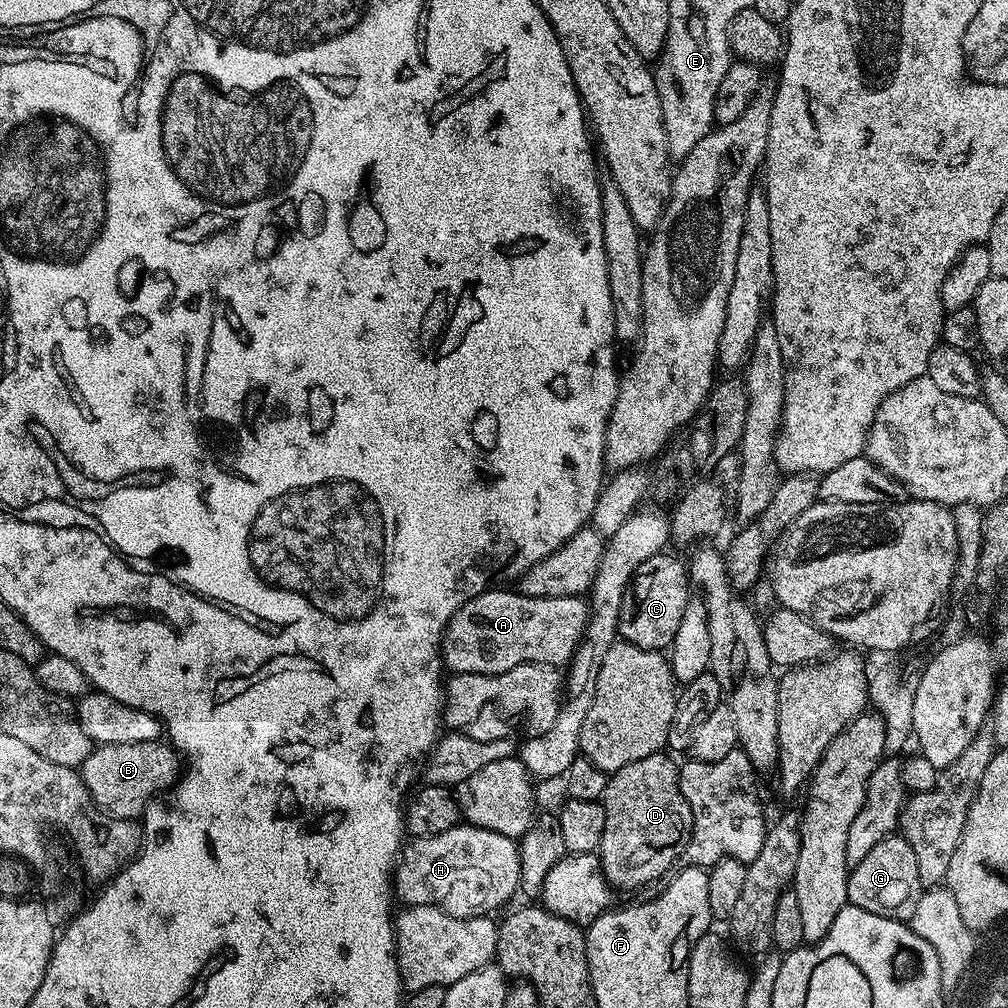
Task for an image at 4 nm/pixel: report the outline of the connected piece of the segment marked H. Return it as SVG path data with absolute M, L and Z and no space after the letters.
M461 822L456 827L450 830L444 830L442 834L434 834L433 836L418 836L409 839L403 845L402 851L396 862L396 870L394 873L394 892L397 897L400 896L405 901L405 905L411 906L414 904L421 904L422 906L434 906L440 908L446 914L457 916L465 920L471 916L487 916L495 913L495 908L500 908L512 895L517 895L520 886L520 845L515 839L506 834L494 834L494 830L486 830L485 828L475 828L473 824Z

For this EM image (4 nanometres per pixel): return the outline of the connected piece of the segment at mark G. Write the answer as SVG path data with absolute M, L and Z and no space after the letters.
M903 835L888 836L882 842L878 842L878 846L874 846L874 850L870 850L866 858L862 858L862 862L851 865L848 873L848 903L862 910L870 910L870 914L878 914L891 920L911 921L914 906L922 891L920 872L922 872L922 865L918 862L914 850L904 841Z

